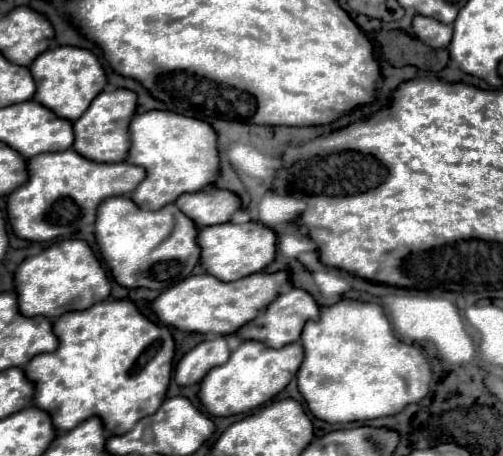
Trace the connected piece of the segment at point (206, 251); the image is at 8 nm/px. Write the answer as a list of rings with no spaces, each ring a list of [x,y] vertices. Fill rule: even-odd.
[[[221,223],[213,227],[203,227],[197,233],[197,245],[201,249],[201,265],[203,269],[217,277],[219,281],[237,281],[247,275],[263,271],[275,257],[275,233],[259,223]]]

